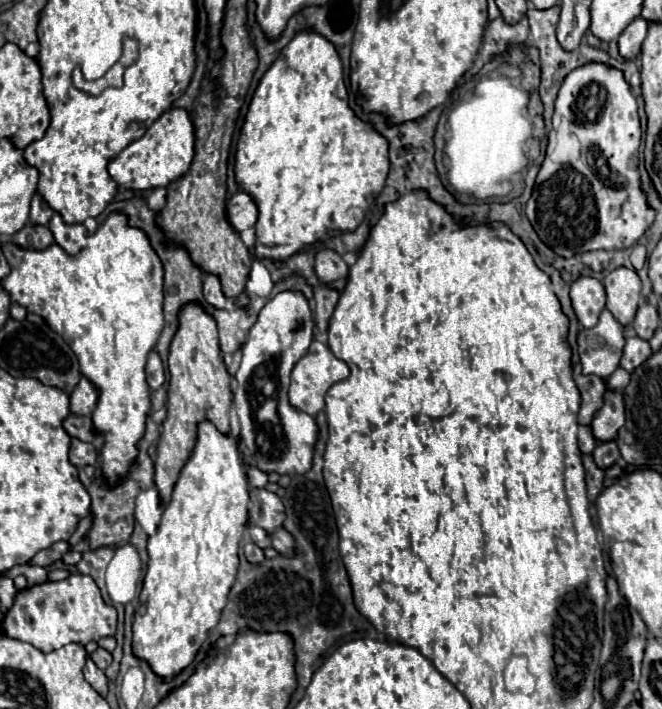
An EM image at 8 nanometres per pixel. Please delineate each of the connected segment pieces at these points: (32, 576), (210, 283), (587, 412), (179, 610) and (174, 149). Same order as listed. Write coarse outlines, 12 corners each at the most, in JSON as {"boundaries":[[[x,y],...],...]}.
{"boundaries":[[[16,565],[3,573],[14,579],[21,574],[27,587],[47,581],[43,567]],[[215,275],[203,277],[203,297],[215,309],[225,309],[225,295]],[[581,364],[573,365],[573,379],[581,391],[579,423],[589,425],[603,405],[607,391],[603,379],[597,384],[585,376]],[[199,425],[133,655],[171,681],[221,619],[247,527],[237,441]],[[185,109],[163,113],[111,163],[133,191],[167,187],[193,159]]]}

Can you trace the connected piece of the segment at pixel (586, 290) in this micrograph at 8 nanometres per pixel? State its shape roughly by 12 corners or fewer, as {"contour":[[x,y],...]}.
{"contour":[[593,277],[571,285],[571,305],[581,327],[597,325],[605,289]]}

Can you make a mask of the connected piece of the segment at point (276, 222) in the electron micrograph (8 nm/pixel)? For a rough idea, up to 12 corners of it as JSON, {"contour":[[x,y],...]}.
{"contour":[[301,31],[255,89],[235,179],[255,259],[355,231],[385,139]]}

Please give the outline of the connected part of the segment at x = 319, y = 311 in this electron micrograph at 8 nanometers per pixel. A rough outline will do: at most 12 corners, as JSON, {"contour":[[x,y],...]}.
{"contour":[[315,287],[313,319],[317,331],[327,331],[339,291]]}

